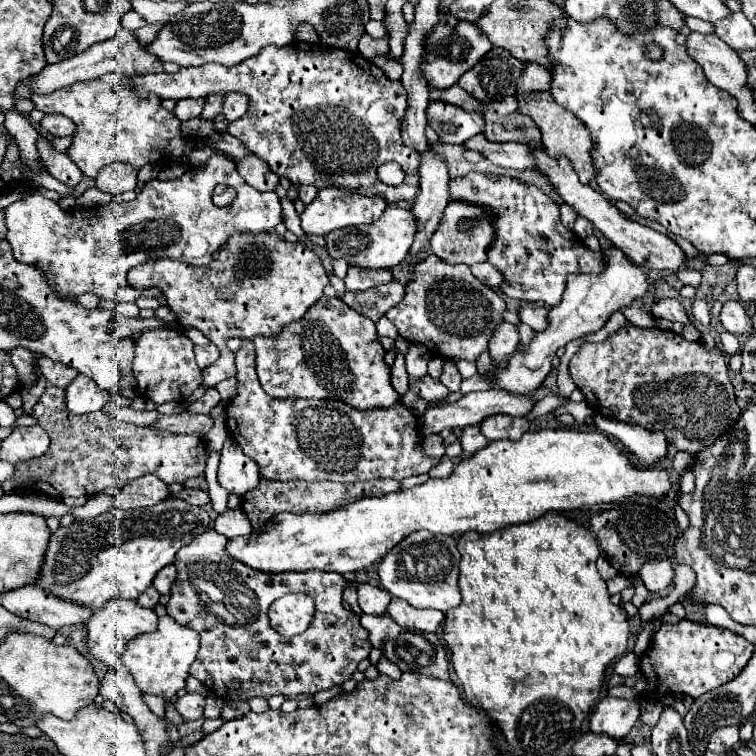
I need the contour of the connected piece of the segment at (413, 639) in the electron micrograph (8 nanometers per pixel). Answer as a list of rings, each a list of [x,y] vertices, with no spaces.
[[[362,614],[360,624],[370,632],[370,642],[376,650],[382,652],[384,658],[394,662],[402,672],[416,670],[440,680],[452,680],[450,678],[450,662],[448,662],[448,648],[442,644],[438,634],[416,634],[410,630],[404,630],[398,626],[388,614],[382,616],[370,616]]]

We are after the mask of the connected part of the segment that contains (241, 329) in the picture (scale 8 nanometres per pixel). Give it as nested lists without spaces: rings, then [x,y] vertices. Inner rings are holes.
[[[234,234],[212,258],[208,266],[188,266],[184,262],[172,262],[166,258],[148,260],[128,272],[128,282],[140,290],[160,288],[168,300],[170,310],[176,314],[178,324],[184,328],[202,330],[220,350],[220,358],[204,368],[204,386],[216,386],[218,382],[236,374],[234,354],[228,350],[228,338],[254,338],[254,336],[276,336],[288,322],[298,322],[308,308],[320,300],[322,288],[328,284],[326,270],[320,258],[302,242],[286,242],[276,234]]]

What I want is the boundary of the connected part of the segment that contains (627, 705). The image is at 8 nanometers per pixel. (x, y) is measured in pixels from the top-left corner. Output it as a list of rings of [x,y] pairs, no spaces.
[[[604,696],[594,708],[594,714],[590,718],[590,730],[596,734],[602,732],[616,740],[622,740],[630,732],[638,716],[640,716],[638,702]]]

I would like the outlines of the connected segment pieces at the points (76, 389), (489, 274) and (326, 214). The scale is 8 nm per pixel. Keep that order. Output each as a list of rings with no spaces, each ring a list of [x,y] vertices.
[[[76,376],[72,384],[66,388],[66,406],[72,414],[88,414],[102,410],[106,402],[110,400],[110,394],[102,388],[98,388],[96,382],[92,382],[88,376]]]
[[[484,262],[484,264],[476,264],[476,266],[472,266],[470,268],[472,270],[472,274],[478,278],[478,280],[482,280],[486,286],[490,286],[490,288],[498,288],[500,284],[502,284],[502,274],[494,268],[494,266],[490,266],[488,262]]]
[[[322,188],[316,196],[314,202],[310,202],[306,206],[306,210],[302,212],[300,220],[302,220],[302,228],[304,232],[310,234],[318,234],[318,236],[326,236],[328,232],[336,230],[336,228],[346,228],[346,226],[360,226],[360,224],[372,224],[376,222],[376,218],[380,218],[380,214],[386,210],[386,202],[384,198],[378,196],[362,196],[362,194],[354,194],[348,190],[340,190],[340,188]]]

